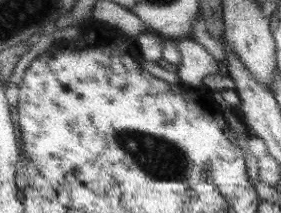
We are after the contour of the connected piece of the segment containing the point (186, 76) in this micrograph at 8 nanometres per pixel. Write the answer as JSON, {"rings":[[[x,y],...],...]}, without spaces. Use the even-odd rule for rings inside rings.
{"rings":[[[174,39],[174,47],[180,52],[180,64],[177,74],[181,82],[193,89],[204,89],[206,77],[218,72],[223,66],[198,42],[190,39]]]}

